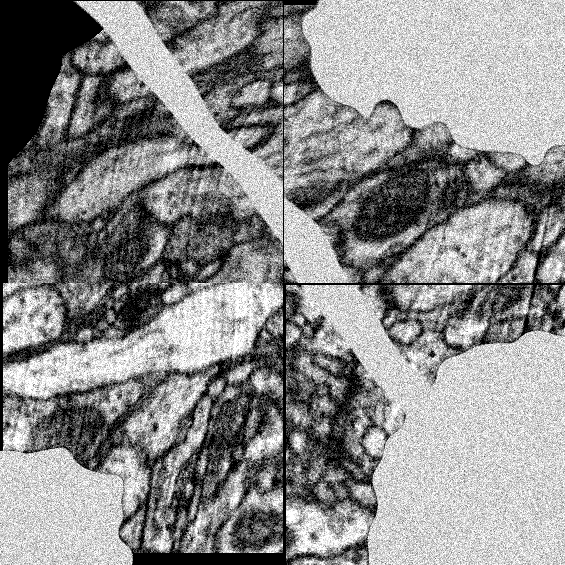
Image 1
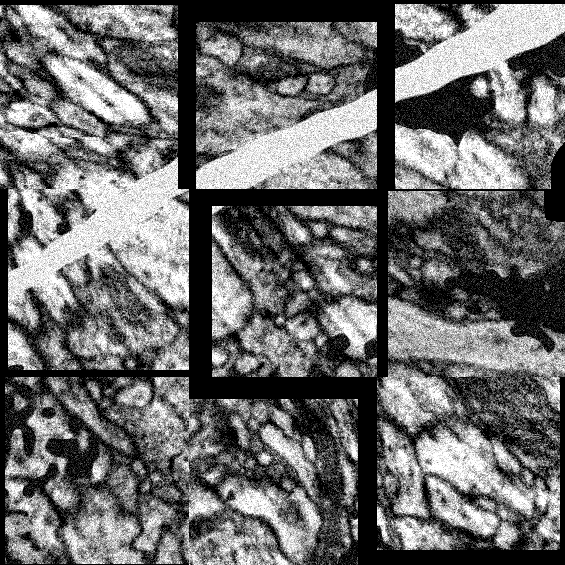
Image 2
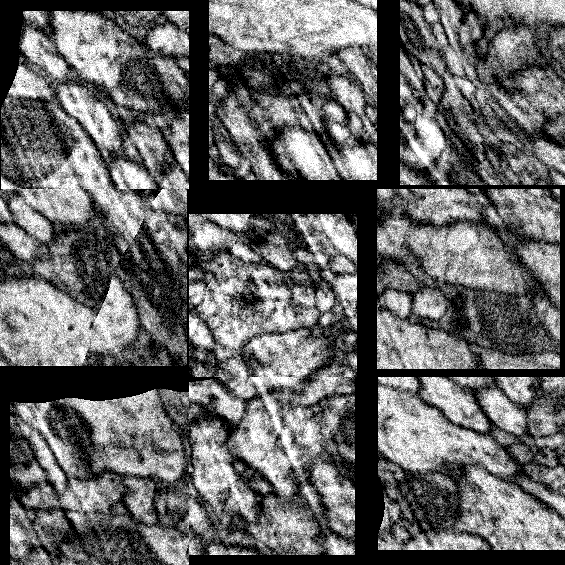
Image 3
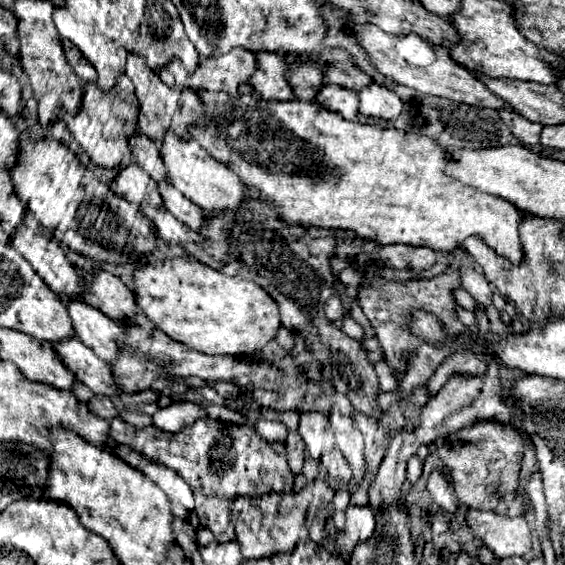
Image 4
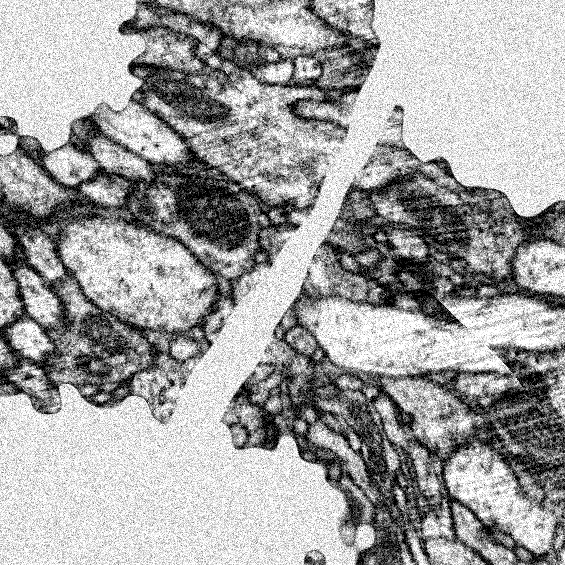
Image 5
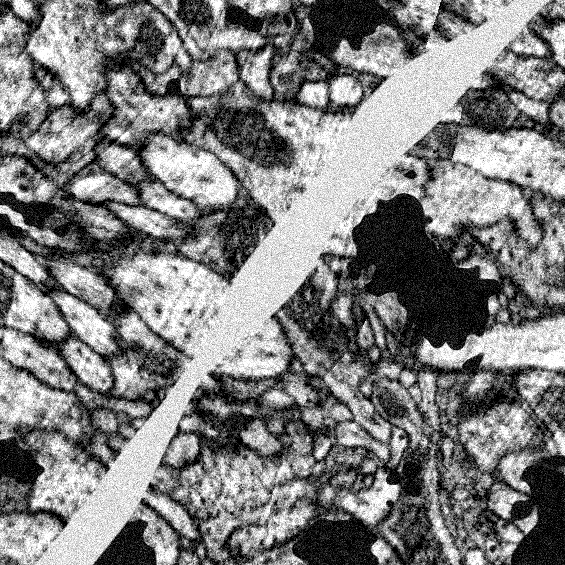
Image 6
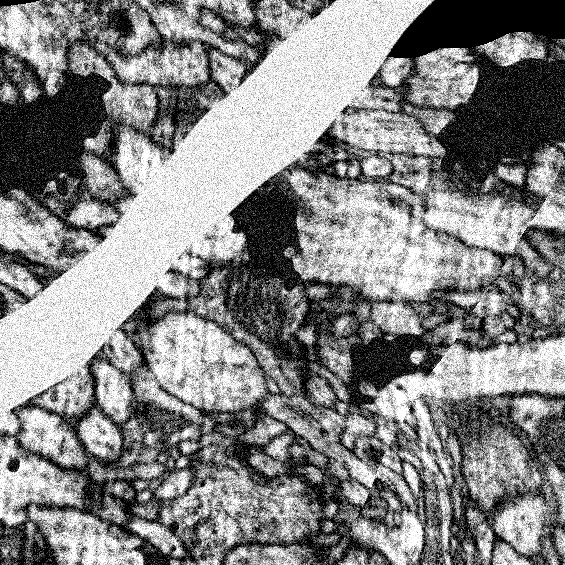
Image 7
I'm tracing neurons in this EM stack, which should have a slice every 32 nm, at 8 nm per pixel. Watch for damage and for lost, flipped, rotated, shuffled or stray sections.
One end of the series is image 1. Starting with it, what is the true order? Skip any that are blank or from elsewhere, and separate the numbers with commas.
1, 5, 2, 7, 6, 3, 4

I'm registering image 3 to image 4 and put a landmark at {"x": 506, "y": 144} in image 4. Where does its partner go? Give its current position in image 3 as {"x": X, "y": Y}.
{"x": 543, "y": 352}

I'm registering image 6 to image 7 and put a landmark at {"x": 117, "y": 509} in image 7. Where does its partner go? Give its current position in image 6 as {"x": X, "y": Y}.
{"x": 100, "y": 442}

